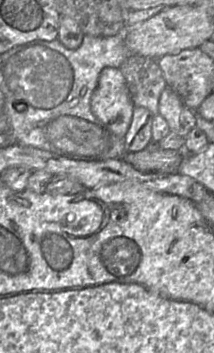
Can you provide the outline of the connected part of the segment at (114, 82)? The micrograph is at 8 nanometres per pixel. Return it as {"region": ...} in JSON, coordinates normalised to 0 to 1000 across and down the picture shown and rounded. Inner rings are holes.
{"region":[[[551,193],[472,198],[421,283],[425,314],[533,380],[584,388],[612,348],[626,295],[584,221]]]}

